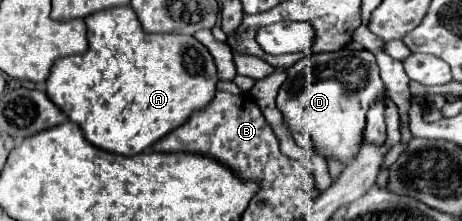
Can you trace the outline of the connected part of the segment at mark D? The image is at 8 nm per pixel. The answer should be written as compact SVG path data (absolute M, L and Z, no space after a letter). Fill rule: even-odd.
M343 47L327 53L311 53L285 69L287 79L279 89L277 107L291 129L307 129L315 141L315 153L337 157L349 165L359 153L361 133L365 129L365 113L379 95L385 93L385 83L379 77L379 67L373 53Z

